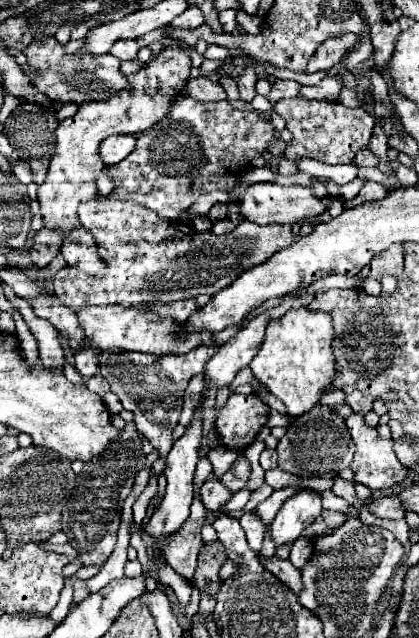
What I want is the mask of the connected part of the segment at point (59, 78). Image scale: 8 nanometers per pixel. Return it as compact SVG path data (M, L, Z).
M51 35L39 41L31 41L25 49L23 55L27 57L27 67L37 71L33 83L39 91L45 95L51 95L55 101L63 103L85 103L87 99L99 99L103 93L111 91L121 91L127 85L125 75L119 71L119 59L113 55L89 55L85 49L79 49L75 53L65 53L63 45Z

